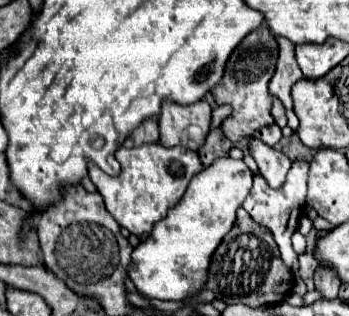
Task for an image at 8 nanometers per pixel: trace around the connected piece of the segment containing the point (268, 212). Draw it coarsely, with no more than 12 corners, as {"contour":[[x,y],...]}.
{"contour":[[294,161],[280,189],[256,175],[242,207],[272,231],[306,295],[290,237],[306,205],[308,163]]}

